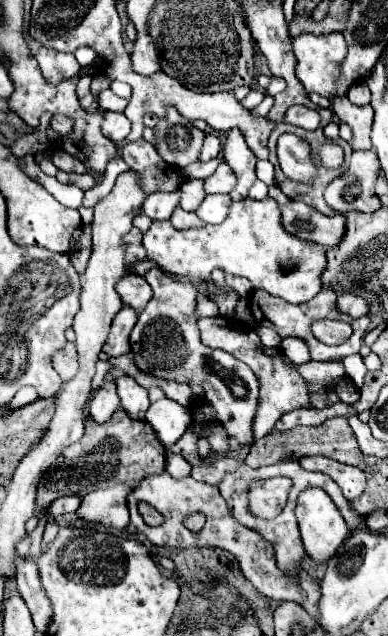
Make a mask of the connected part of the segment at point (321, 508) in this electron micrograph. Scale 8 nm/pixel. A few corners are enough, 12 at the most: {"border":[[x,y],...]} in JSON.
{"border":[[320,488],[300,494],[296,518],[306,554],[330,560],[348,538]]}

